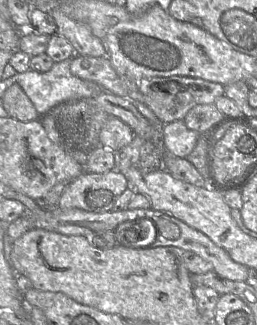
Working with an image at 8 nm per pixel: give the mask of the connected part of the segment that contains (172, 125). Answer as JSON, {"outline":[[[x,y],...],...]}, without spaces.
{"outline":[[[183,120],[161,124],[167,154],[186,158],[194,149],[201,133],[189,129]]]}

